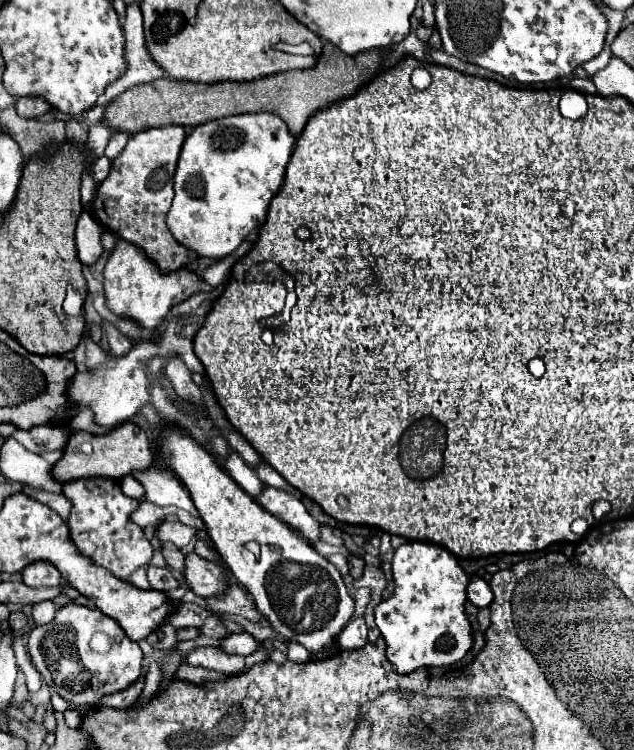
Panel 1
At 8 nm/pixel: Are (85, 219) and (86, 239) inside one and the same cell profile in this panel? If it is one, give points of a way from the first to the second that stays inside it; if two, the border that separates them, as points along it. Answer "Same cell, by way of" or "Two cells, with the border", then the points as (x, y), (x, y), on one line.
Same cell, by way of (89, 229)

